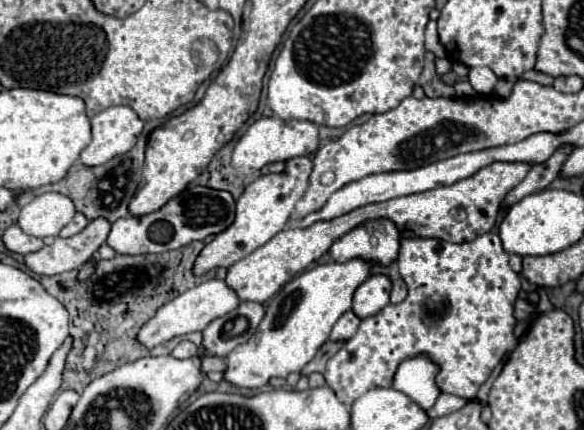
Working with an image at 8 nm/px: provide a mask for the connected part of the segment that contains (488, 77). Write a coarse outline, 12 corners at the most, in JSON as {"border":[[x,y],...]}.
{"border":[[471,68],[467,80],[479,94],[491,94],[491,68]]}

